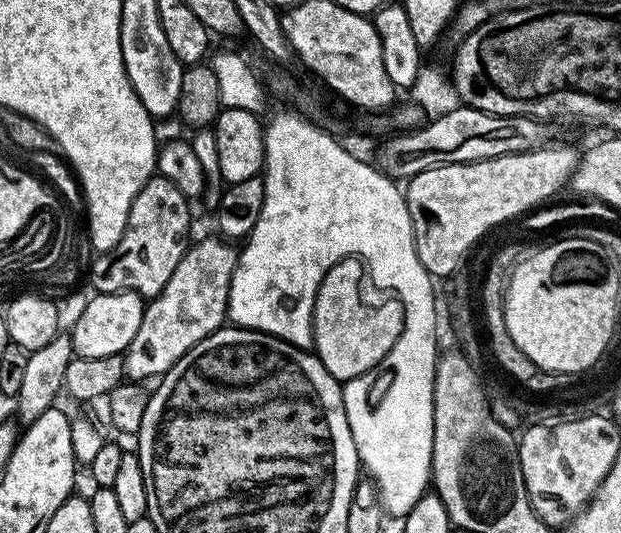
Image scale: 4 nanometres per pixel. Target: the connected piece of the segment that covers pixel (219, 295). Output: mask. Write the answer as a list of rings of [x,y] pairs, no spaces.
[[[213,238],[191,242],[182,252],[180,265],[176,265],[172,277],[168,277],[168,285],[145,304],[140,329],[136,329],[136,337],[132,337],[124,352],[127,380],[157,380],[170,371],[188,349],[227,322],[228,289],[238,264],[238,251],[233,242]]]

